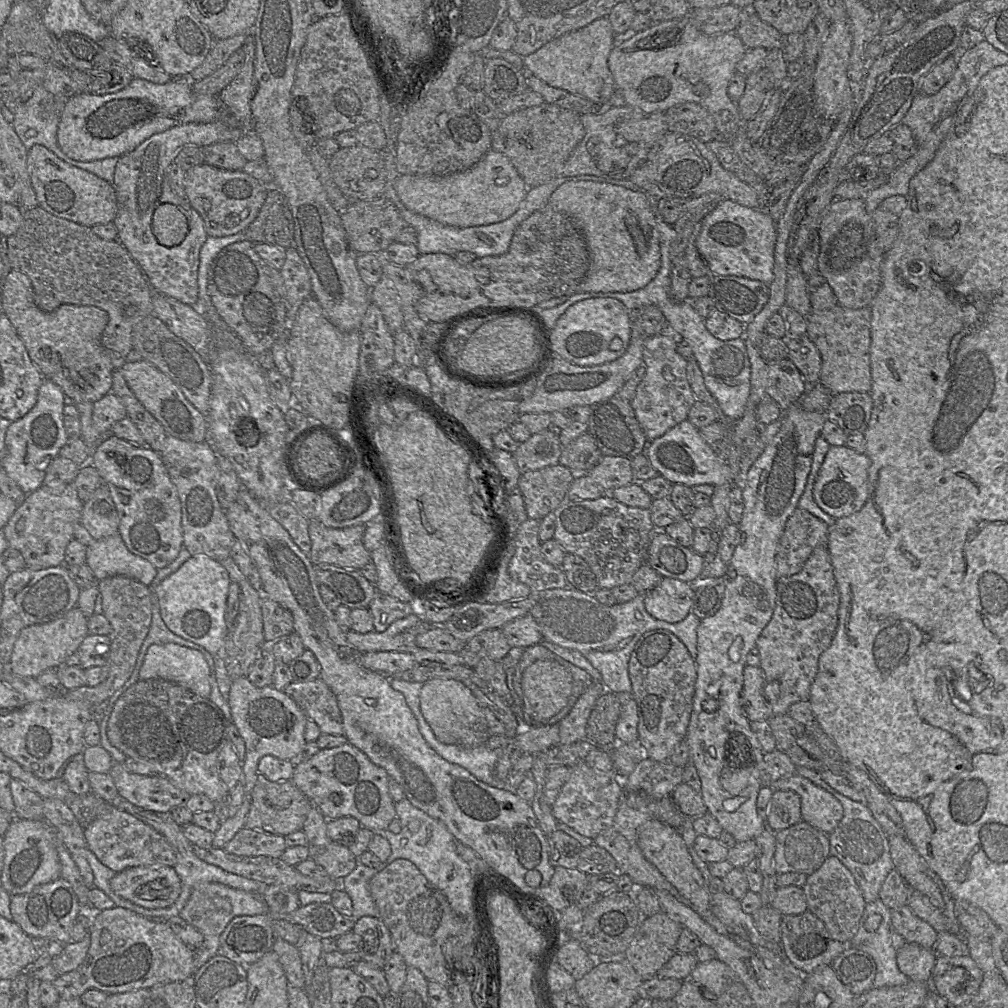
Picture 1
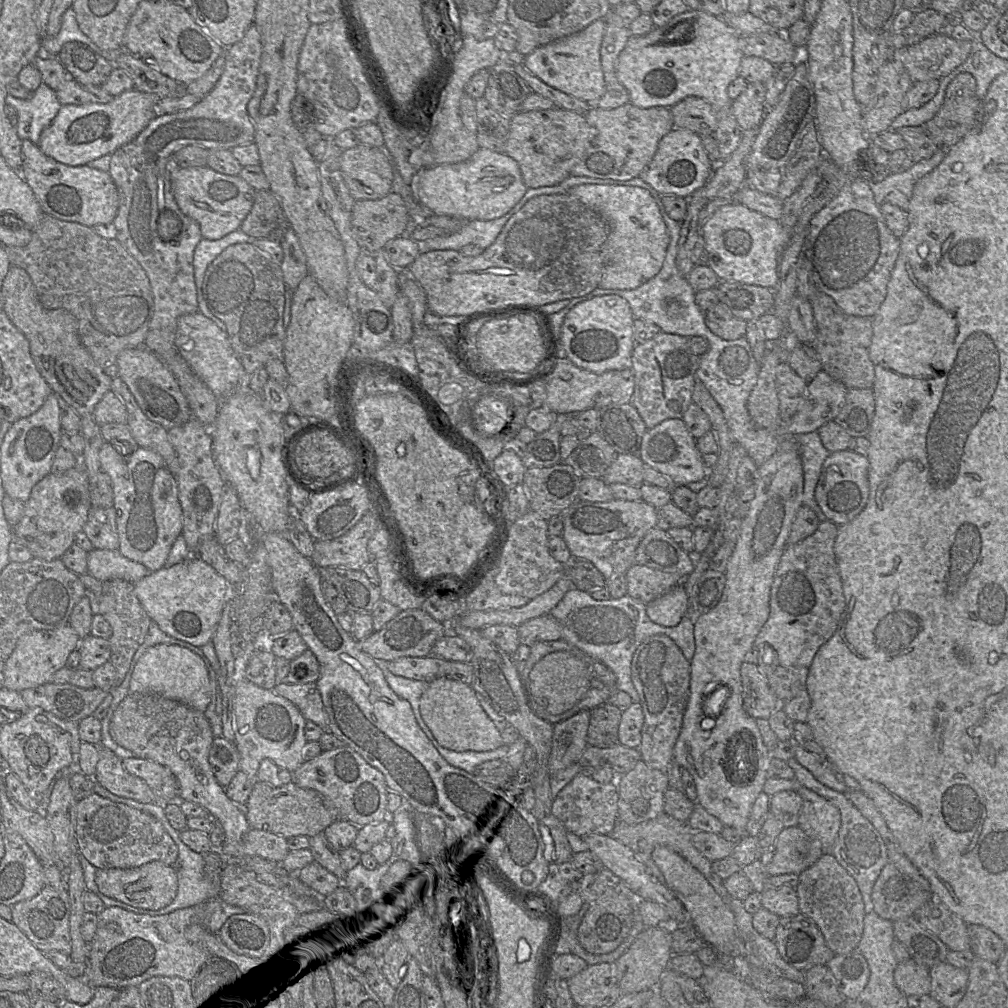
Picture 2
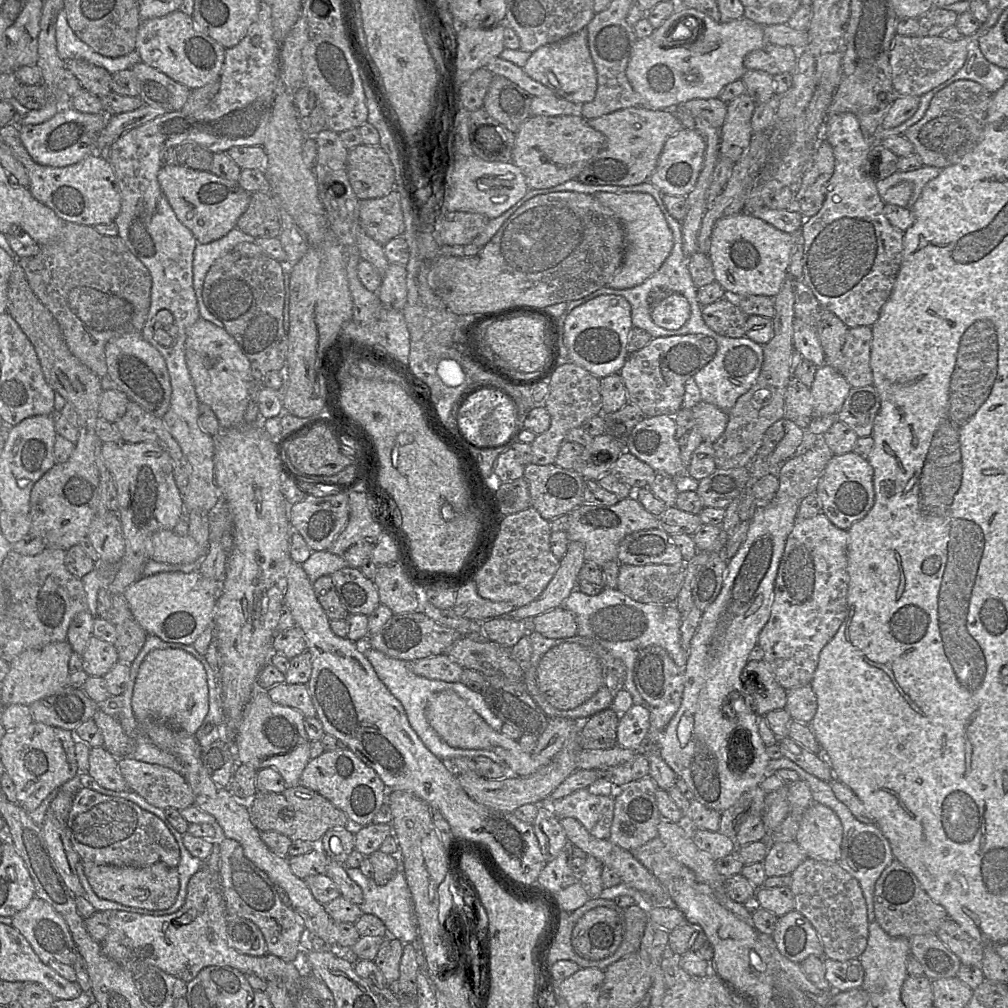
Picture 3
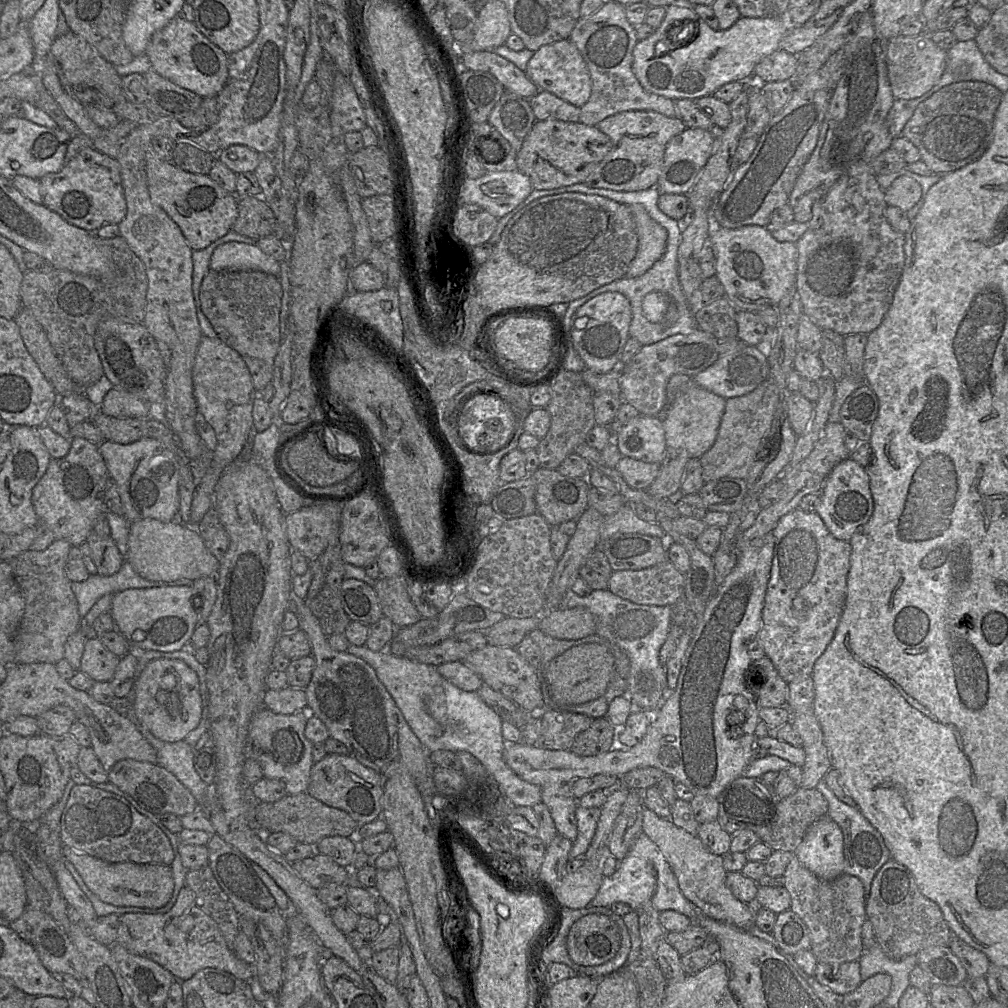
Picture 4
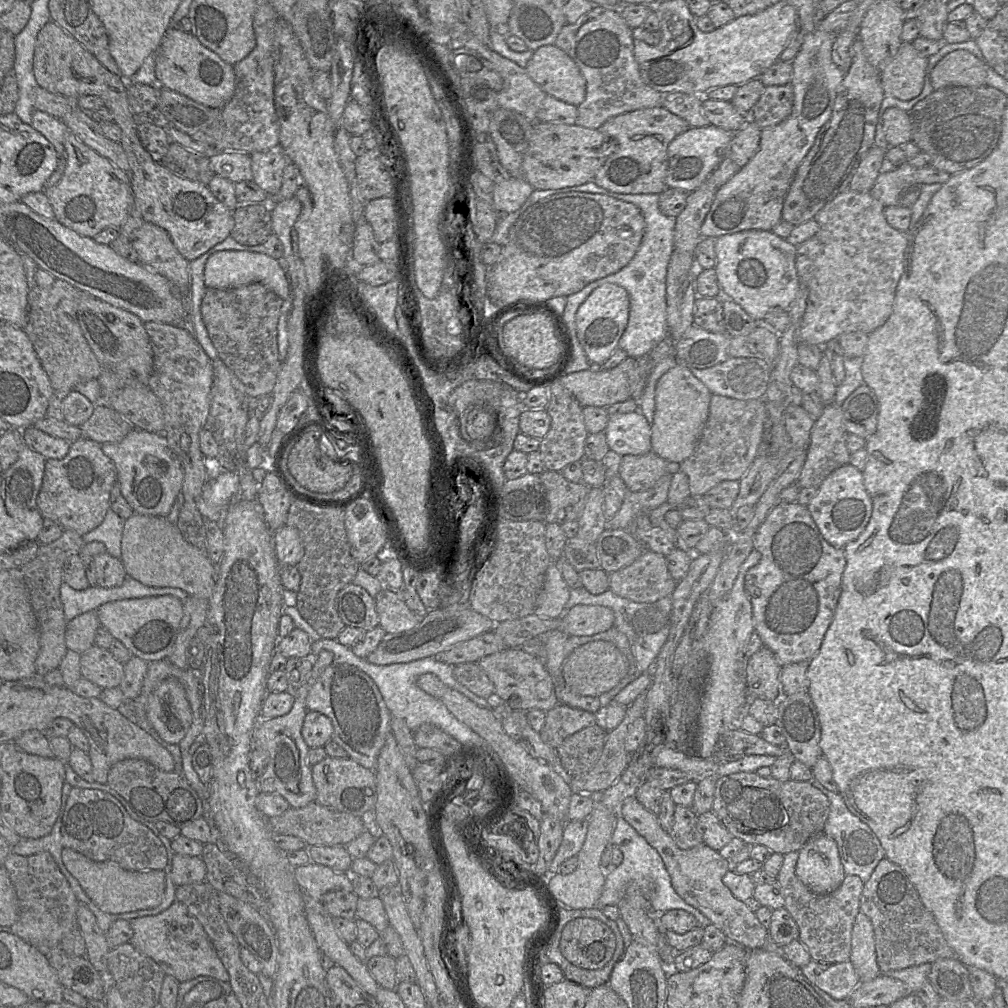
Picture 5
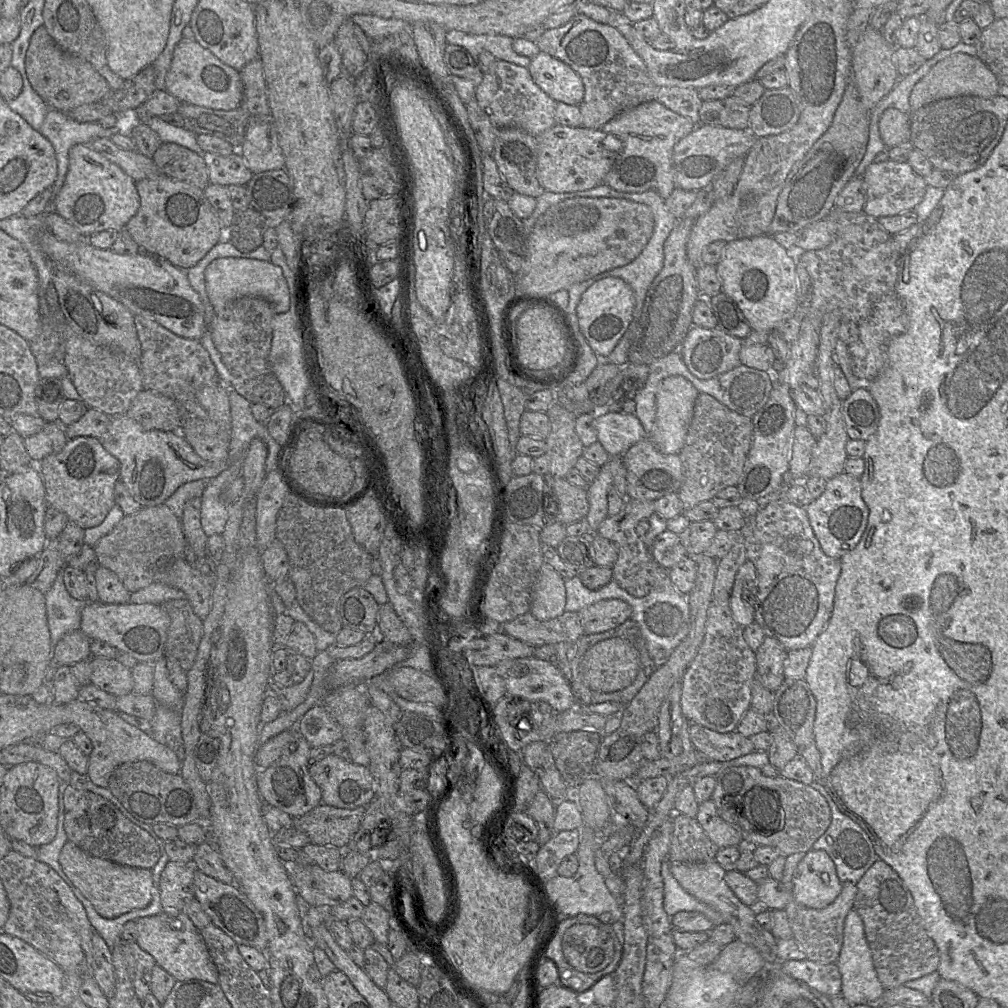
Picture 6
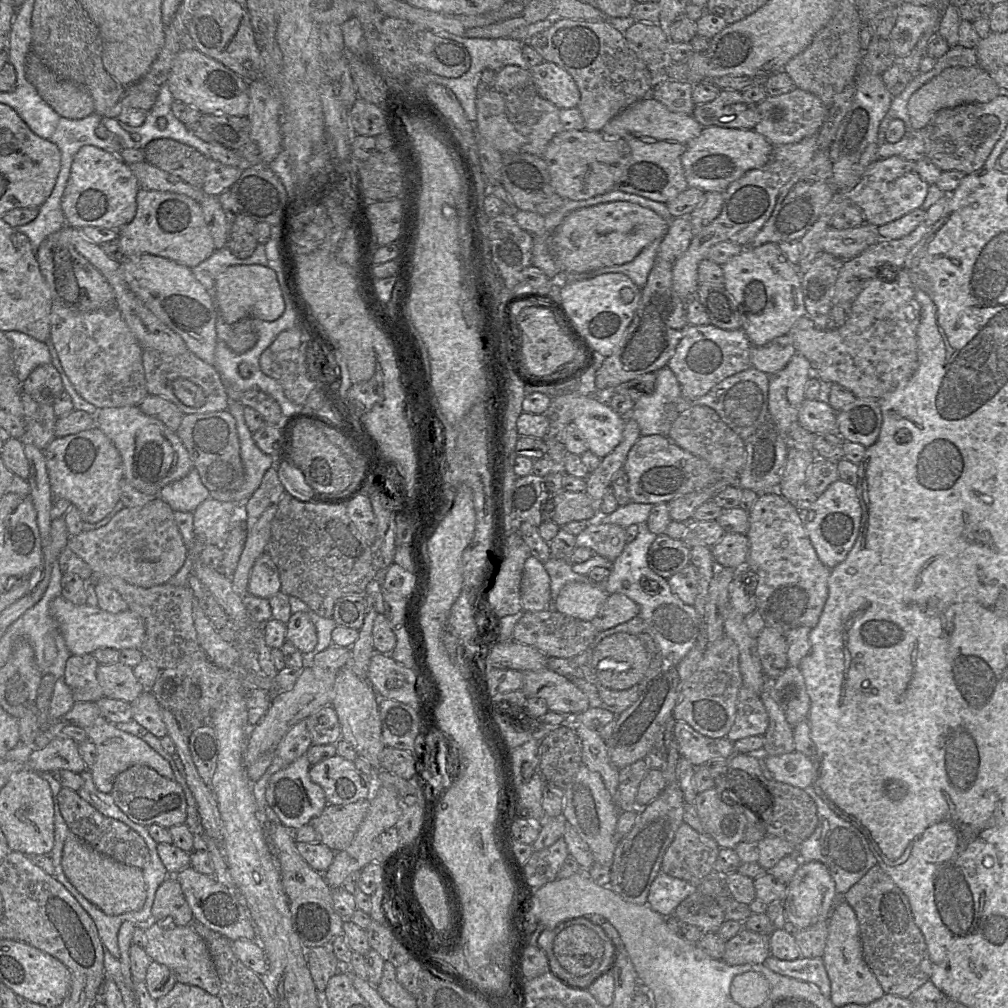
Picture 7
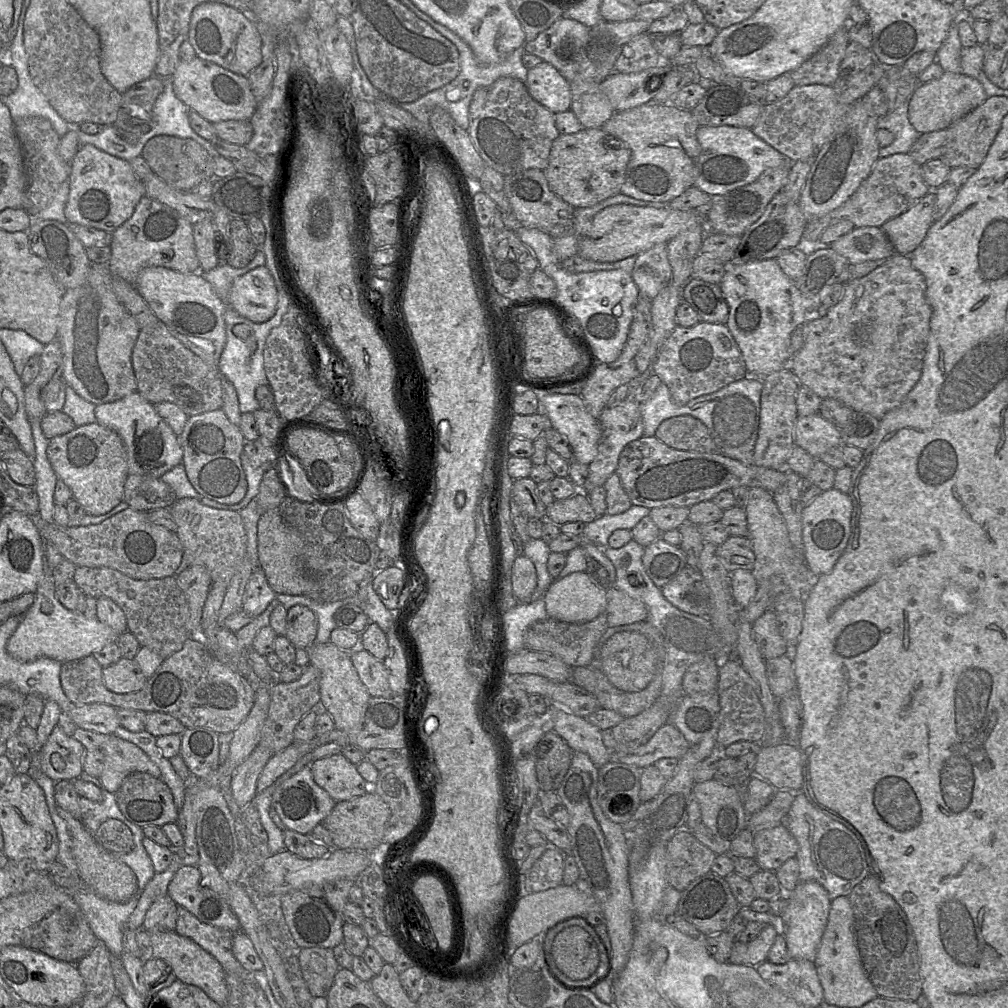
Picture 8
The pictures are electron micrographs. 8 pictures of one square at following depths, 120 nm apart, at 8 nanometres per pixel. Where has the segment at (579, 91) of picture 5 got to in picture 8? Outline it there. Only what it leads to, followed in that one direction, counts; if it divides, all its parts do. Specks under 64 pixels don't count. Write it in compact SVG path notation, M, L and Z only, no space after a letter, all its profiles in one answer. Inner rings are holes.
M542 61L529 68L525 85L531 97L553 114L570 110L572 94L569 83L550 63Z

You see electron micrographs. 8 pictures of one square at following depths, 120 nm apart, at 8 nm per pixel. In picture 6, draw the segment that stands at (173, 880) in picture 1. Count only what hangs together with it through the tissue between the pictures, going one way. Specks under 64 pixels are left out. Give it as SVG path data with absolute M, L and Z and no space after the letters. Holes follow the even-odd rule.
M69 840L63 845L59 862L76 888L105 918L117 918L135 909L145 908L152 900L153 877L151 869L123 866L85 852Z

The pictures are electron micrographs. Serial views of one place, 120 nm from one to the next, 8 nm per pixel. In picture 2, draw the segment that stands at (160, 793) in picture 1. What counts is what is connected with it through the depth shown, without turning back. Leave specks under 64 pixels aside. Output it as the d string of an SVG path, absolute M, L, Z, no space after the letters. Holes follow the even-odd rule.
M99 747L94 780L120 797L142 803L157 804L160 801L143 779L129 773L123 766L122 759L105 747Z

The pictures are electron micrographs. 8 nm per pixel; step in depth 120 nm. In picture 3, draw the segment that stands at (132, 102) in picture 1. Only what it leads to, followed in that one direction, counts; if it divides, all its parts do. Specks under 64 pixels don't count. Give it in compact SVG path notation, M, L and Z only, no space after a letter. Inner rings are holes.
M70 105L62 106L54 117L41 124L21 126L20 139L29 155L38 164L52 167L73 165L100 151L97 148L97 138L106 126L108 116L110 115L105 113L81 113Z

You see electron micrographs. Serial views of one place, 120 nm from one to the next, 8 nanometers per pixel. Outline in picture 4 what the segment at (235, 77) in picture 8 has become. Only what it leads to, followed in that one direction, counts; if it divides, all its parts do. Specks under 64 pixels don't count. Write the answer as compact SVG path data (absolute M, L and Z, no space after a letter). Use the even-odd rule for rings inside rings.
M176 16L152 35L145 55L149 58L153 71L201 98L217 96L227 81L228 55L206 38L193 21Z

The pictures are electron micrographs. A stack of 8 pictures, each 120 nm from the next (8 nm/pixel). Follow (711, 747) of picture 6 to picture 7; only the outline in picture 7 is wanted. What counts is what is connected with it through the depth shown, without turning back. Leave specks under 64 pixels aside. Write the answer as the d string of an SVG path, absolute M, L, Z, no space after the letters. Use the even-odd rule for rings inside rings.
M676 721L674 734L681 757L695 768L716 758L730 759L737 752L728 738L709 738L694 730L684 721Z

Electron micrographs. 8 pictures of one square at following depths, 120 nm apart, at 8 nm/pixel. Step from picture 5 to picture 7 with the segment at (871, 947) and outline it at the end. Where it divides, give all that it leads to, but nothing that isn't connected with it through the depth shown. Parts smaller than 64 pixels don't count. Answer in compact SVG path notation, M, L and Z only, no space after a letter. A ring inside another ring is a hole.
M844 900L833 907L827 920L828 935L822 956L830 983L830 1000L836 1007L849 1003L863 1006L880 999L885 992L863 958L859 924L853 908Z

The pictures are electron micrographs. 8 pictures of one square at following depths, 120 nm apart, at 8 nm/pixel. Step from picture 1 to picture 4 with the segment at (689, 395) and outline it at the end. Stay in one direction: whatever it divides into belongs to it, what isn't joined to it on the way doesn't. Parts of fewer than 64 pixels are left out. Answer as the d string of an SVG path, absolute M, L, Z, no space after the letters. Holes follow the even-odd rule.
M697 327L689 334L676 334L659 342L642 346L641 349L626 363L620 363L620 389L624 402L635 407L641 415L655 416L667 405L667 385L675 374L685 374L695 377L716 362L720 354L715 348L715 338Z

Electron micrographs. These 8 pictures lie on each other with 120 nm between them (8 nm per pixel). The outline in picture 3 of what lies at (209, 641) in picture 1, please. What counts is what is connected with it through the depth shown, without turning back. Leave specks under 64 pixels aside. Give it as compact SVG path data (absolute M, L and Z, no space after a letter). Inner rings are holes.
M198 570L192 572L160 572L142 576L123 592L129 608L148 635L158 636L165 642L192 645L196 638L211 624L217 599L221 593L221 582L208 578Z

